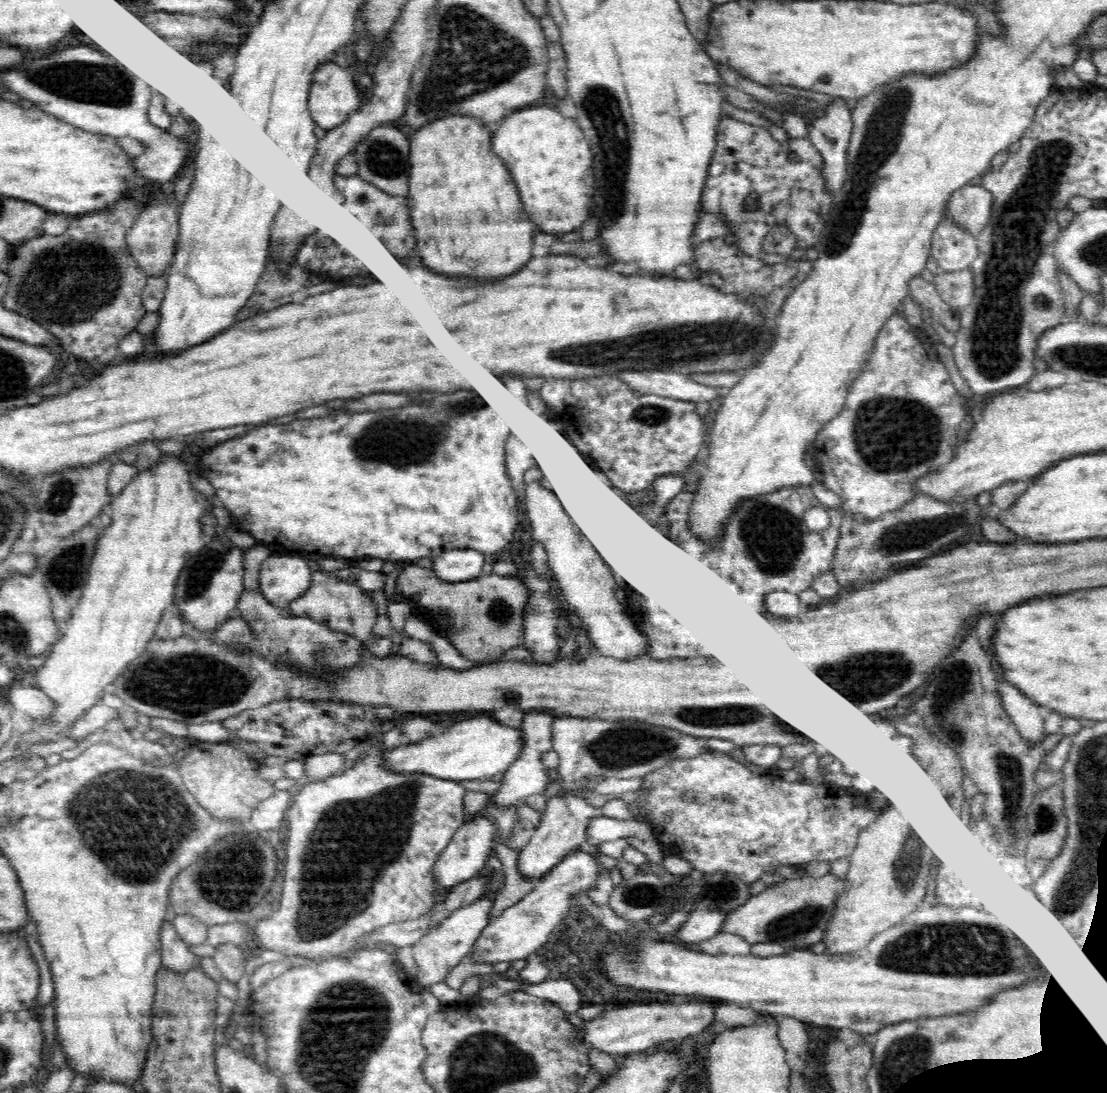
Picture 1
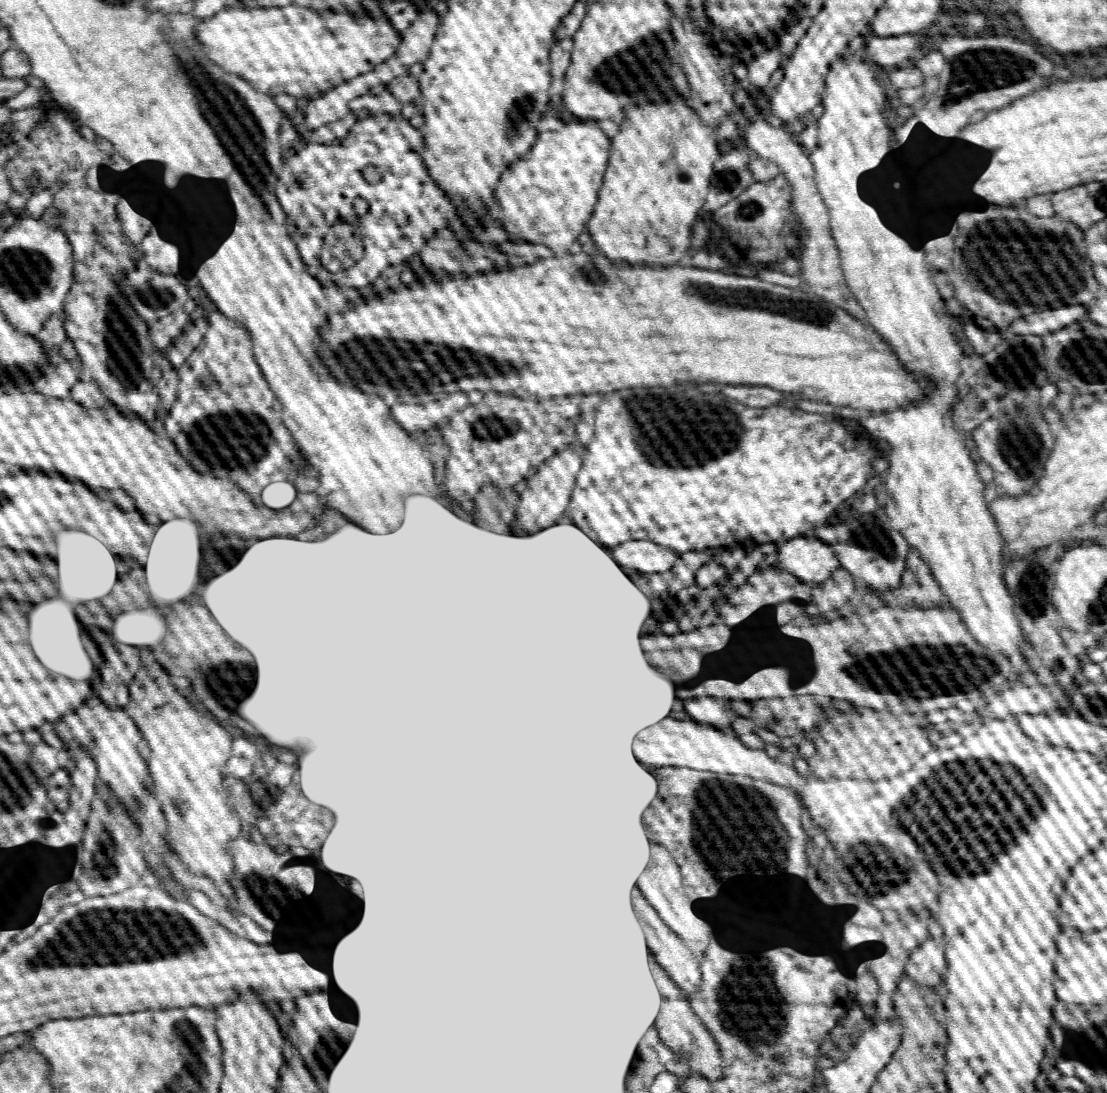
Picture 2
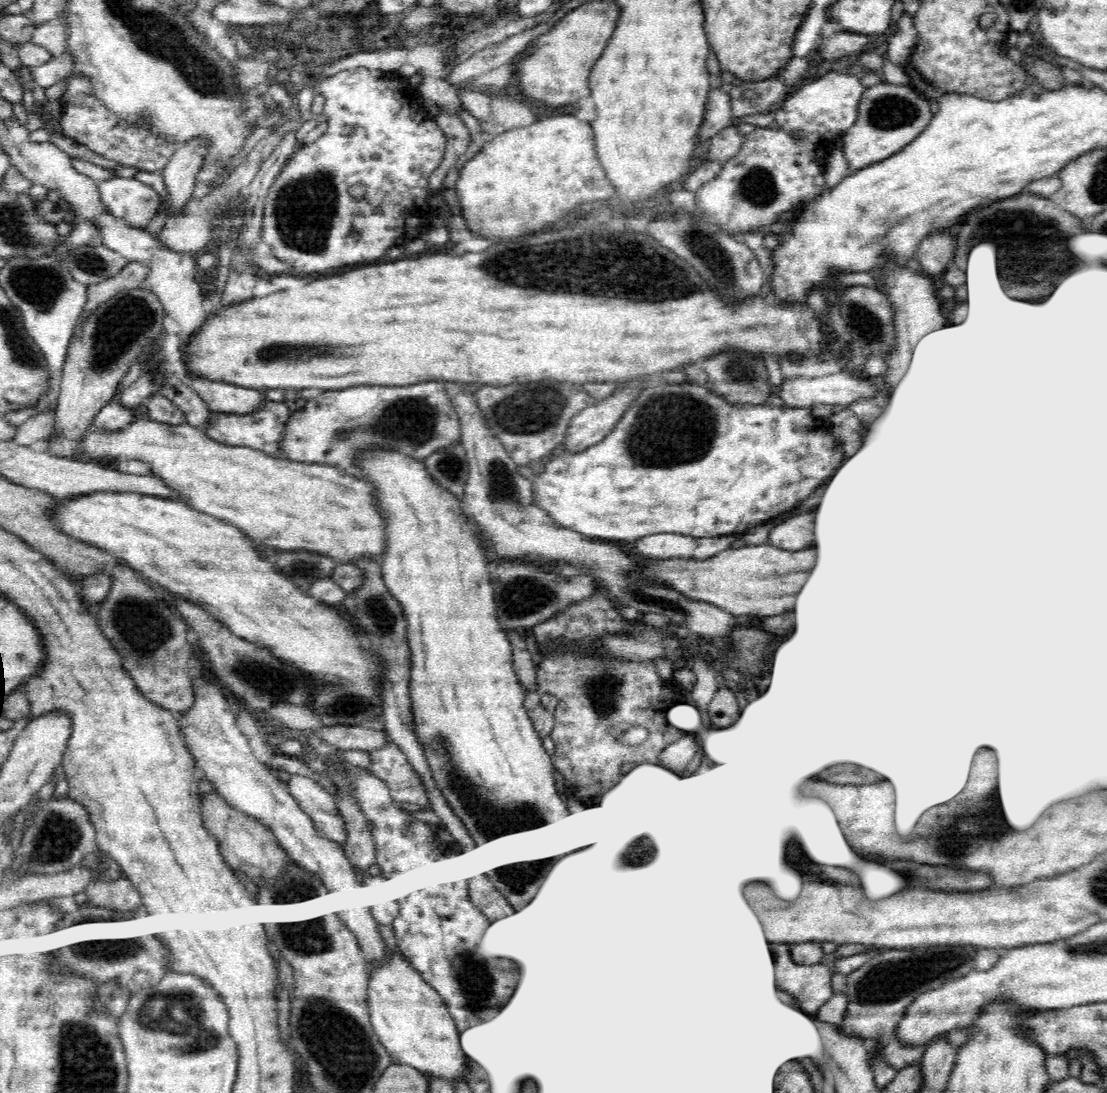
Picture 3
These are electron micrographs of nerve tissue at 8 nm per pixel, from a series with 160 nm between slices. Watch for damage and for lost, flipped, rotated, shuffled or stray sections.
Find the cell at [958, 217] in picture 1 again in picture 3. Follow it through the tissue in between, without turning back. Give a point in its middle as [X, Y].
[126, 199]

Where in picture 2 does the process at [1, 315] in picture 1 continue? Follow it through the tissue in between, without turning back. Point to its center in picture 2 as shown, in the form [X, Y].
[1042, 323]

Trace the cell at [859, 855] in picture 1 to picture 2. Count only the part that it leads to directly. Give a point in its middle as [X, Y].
[187, 753]

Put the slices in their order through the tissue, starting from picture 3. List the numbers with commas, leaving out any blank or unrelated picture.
3, 2, 1

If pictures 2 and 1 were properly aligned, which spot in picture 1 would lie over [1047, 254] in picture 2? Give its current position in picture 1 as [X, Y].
[42, 271]

